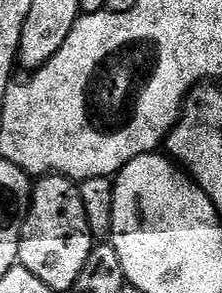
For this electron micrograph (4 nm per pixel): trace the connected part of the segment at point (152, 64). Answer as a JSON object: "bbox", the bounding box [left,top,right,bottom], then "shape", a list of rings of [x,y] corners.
{"bbox":[83,38,160,135],"shape":[[[146,38],[122,42],[111,51],[107,63],[87,77],[87,86],[83,88],[83,109],[89,132],[103,131],[113,135],[129,124],[138,102],[151,85],[151,76],[155,76],[159,69],[160,55],[158,47]]]}

